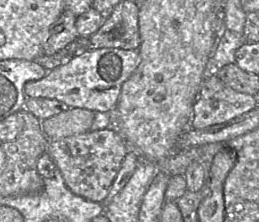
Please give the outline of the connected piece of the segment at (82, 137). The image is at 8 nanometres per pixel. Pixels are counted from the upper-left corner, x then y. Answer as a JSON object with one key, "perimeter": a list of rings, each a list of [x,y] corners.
{"perimeter":[[[101,129],[60,140],[48,140],[45,152],[60,170],[67,188],[72,193],[86,200],[102,203],[121,168],[128,146],[118,132],[113,129]]]}

